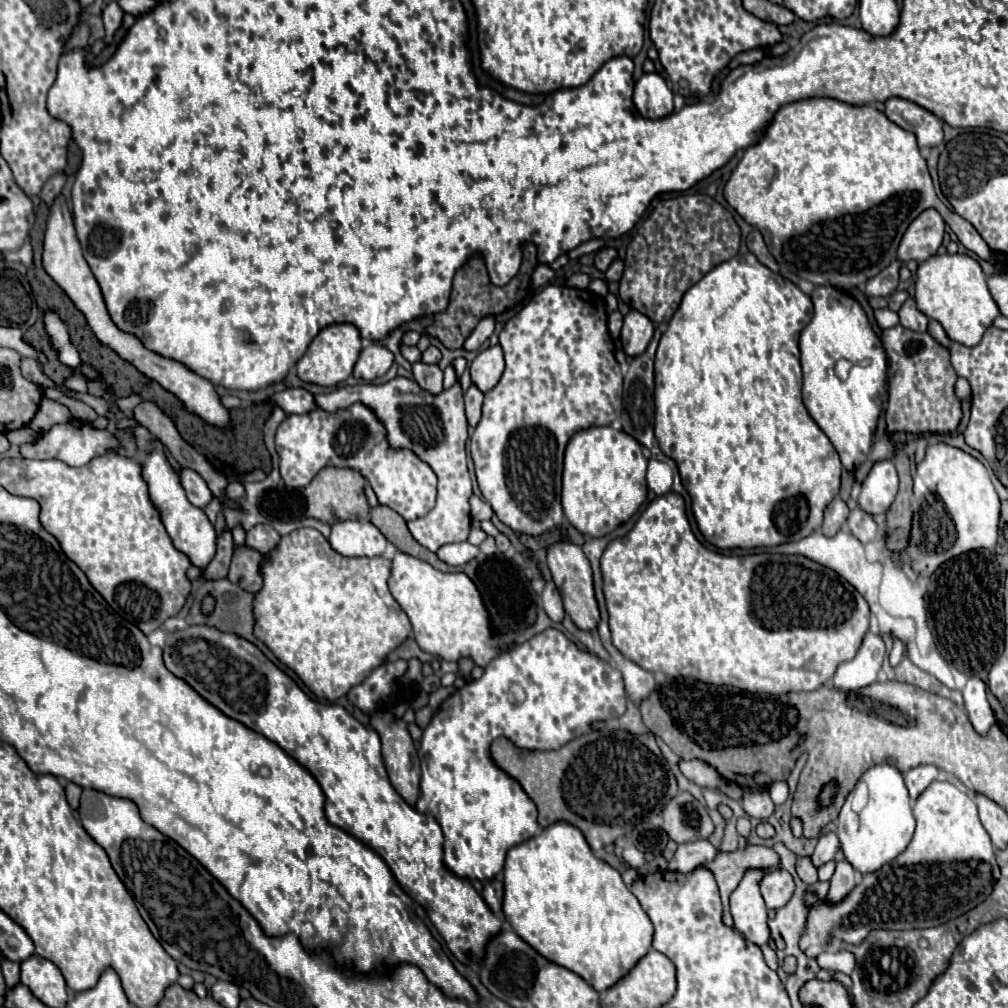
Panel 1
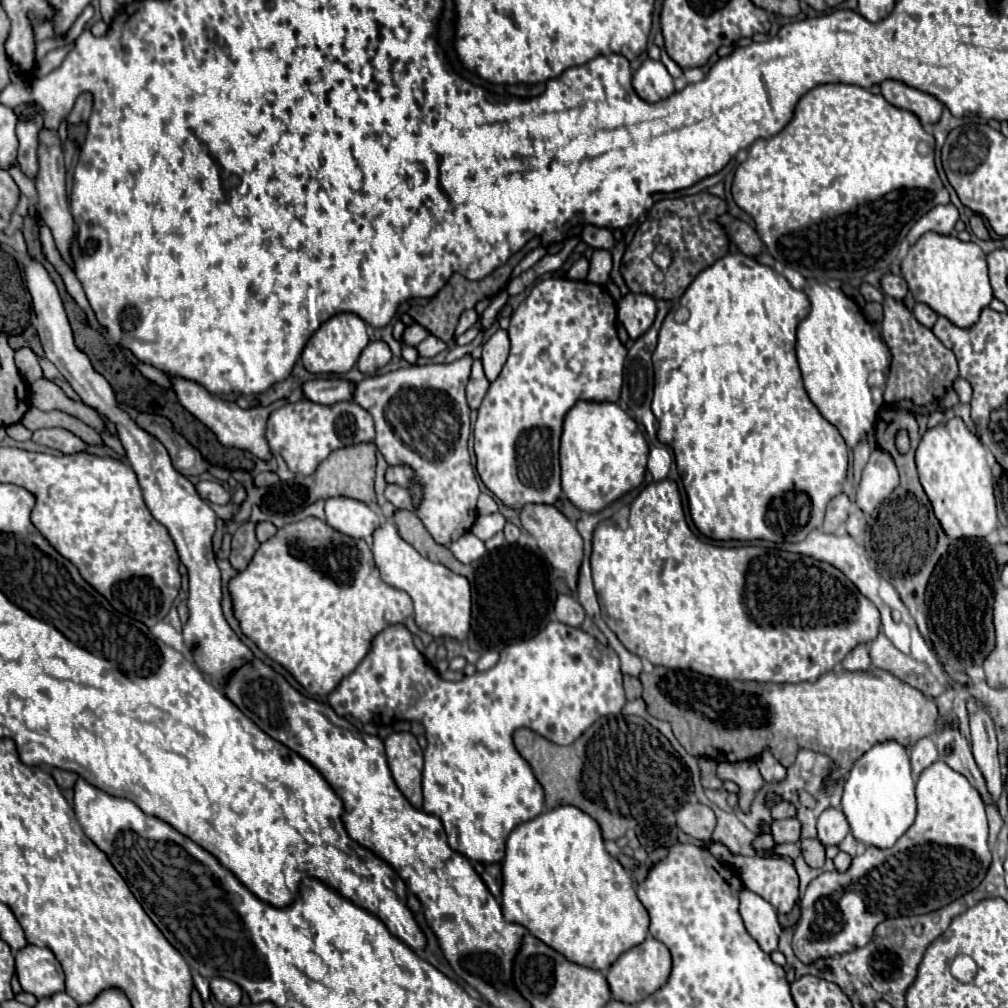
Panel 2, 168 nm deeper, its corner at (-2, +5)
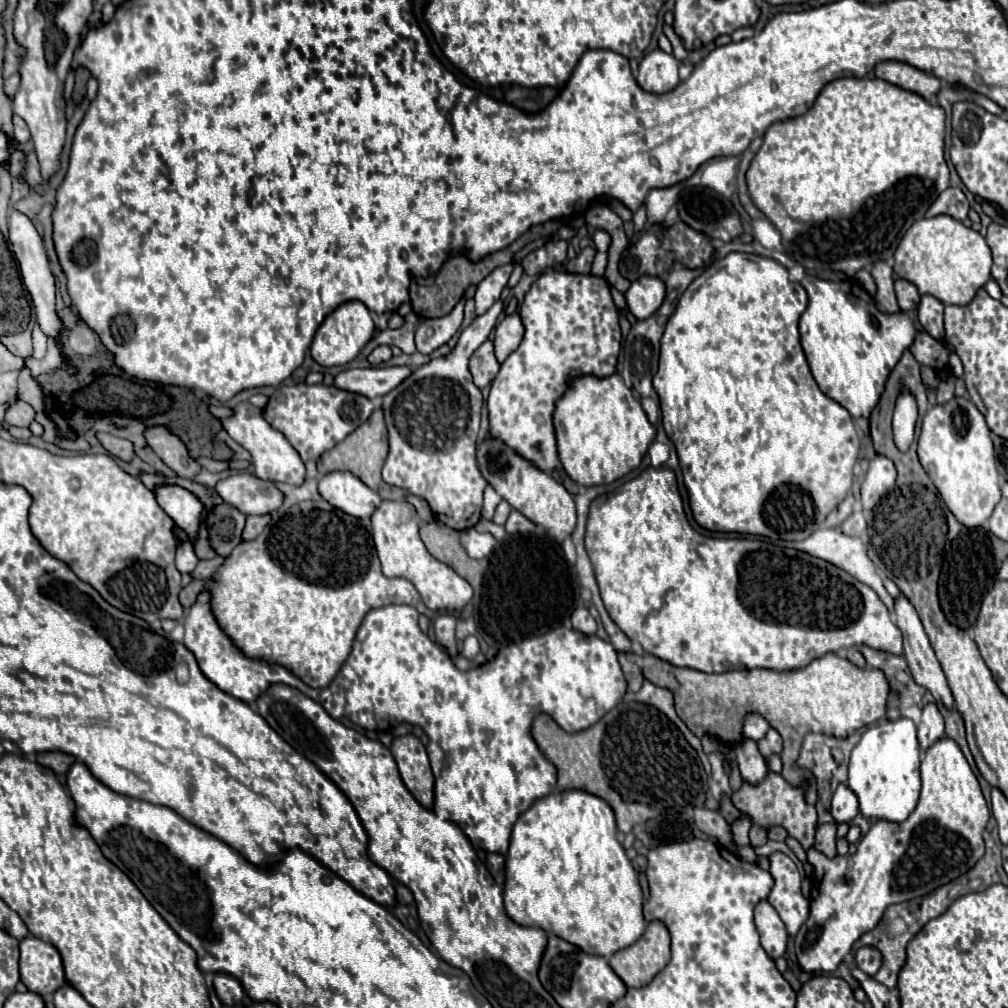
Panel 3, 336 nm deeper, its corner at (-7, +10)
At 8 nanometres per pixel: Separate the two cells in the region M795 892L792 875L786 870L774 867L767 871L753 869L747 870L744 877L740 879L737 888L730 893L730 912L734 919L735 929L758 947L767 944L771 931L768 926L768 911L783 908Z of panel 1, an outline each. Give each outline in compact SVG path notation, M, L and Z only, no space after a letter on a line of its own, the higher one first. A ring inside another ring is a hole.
M777 866L765 871L760 889L767 909L778 911L790 900L795 885L792 875Z
M747 870L737 888L730 893L730 912L735 929L758 947L767 944L771 931L768 911L760 889L765 871Z

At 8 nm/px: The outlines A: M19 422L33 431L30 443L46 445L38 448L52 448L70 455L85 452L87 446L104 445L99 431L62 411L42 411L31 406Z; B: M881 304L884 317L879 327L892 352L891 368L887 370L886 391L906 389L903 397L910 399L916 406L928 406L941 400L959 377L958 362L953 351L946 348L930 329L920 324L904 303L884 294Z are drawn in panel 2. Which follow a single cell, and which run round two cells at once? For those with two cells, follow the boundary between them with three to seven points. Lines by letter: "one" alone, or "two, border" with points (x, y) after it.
A: two, border (33, 431), (43, 427), (65, 428), (78, 436), (87, 445)
B: one

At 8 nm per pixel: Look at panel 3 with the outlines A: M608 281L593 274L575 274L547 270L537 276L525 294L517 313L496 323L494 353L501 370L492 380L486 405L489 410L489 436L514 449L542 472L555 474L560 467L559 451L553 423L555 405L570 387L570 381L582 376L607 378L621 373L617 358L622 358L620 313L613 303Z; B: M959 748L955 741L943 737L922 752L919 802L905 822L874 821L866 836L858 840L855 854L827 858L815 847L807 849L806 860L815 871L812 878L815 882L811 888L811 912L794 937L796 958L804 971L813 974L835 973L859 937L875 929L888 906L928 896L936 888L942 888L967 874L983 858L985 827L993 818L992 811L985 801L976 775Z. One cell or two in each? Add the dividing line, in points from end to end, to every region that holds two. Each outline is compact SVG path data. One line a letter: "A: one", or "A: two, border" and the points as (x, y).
A: two, border (518, 312), (524, 332), (518, 345), (502, 364)
B: one

